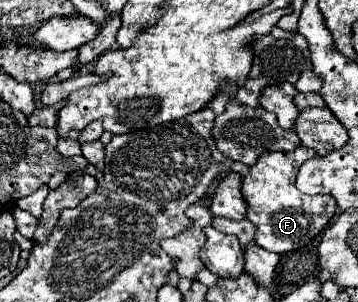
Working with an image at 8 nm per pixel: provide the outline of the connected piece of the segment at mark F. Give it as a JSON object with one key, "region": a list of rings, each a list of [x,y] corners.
{"region":[[[298,147],[282,153],[262,153],[258,163],[250,167],[248,175],[242,179],[242,195],[248,203],[248,221],[258,229],[256,243],[274,253],[296,251],[298,247],[308,245],[316,235],[324,231],[330,219],[336,215],[336,201],[330,195],[302,195],[296,189],[298,163],[316,157],[314,149]]]}

